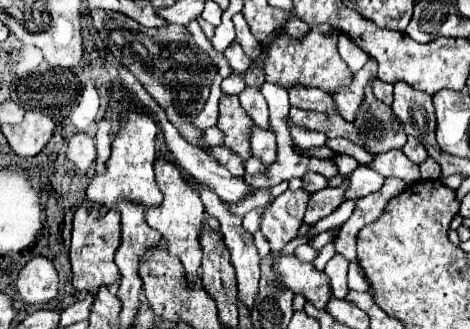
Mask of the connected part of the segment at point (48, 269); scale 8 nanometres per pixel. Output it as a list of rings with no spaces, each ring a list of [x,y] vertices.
[[[33,257],[21,271],[17,291],[25,303],[47,303],[57,297],[57,271],[47,257]]]

